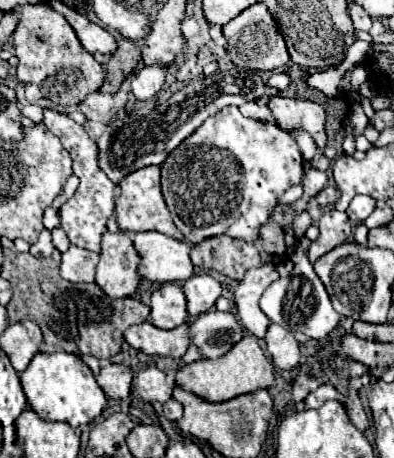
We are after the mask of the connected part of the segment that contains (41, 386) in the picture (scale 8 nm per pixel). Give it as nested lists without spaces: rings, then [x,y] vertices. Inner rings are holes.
[[[55,352],[55,354],[35,354],[27,370],[18,373],[23,392],[29,406],[43,420],[61,420],[73,428],[93,422],[105,408],[107,398],[99,388],[89,366],[75,354]]]

